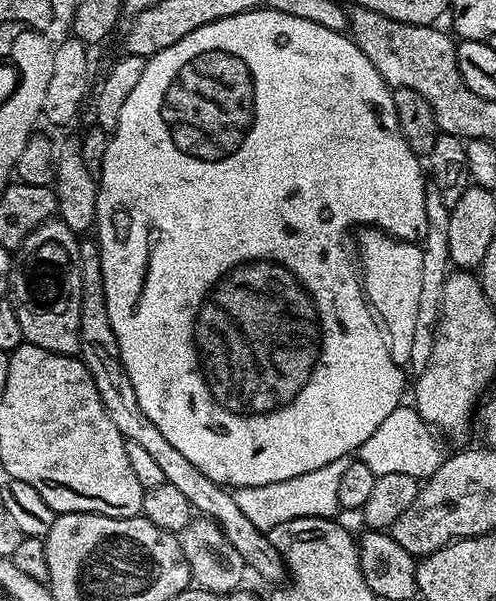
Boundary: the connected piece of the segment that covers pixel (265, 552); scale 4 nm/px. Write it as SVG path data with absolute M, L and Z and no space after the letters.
M81 240L80 266L82 267L82 311L80 312L80 351L78 356L84 362L84 366L90 371L90 375L94 379L94 387L98 387L98 395L102 399L102 407L106 407L106 415L110 415L114 427L118 427L118 431L124 437L125 442L133 441L138 443L143 450L148 452L151 458L158 463L162 474L165 475L165 482L178 487L178 491L182 491L182 495L186 495L186 499L192 504L193 510L199 516L216 522L216 526L222 531L222 535L226 535L226 539L230 539L230 544L234 546L234 551L238 551L238 555L242 555L245 566L251 572L253 569L264 581L276 581L272 583L283 582L280 580L285 580L286 577L284 560L280 552L274 547L274 543L268 538L267 532L254 527L250 523L250 519L246 519L246 515L242 515L242 511L238 508L238 503L234 503L234 492L229 491L225 486L214 483L214 479L209 479L207 475L202 475L202 471L198 471L198 467L194 467L194 463L190 463L190 459L182 456L163 437L162 431L158 431L158 427L154 427L154 422L146 416L146 411L142 411L142 407L138 403L138 395L134 395L134 383L130 383L130 379L126 375L126 367L122 367L122 355L118 351L118 339L114 339L114 327L110 327L110 314L106 311L106 291L102 283L100 246L96 244L95 240Z

